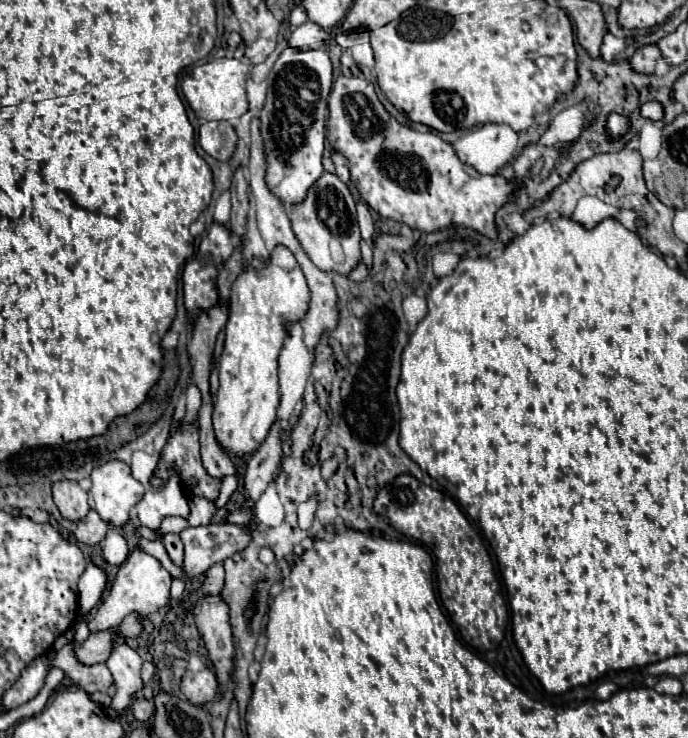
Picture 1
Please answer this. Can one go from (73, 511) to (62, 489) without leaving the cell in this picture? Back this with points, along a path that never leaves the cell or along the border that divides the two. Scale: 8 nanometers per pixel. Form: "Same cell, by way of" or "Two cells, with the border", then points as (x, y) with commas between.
Same cell, by way of (68, 501)

